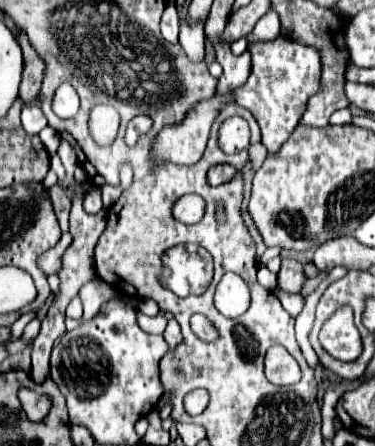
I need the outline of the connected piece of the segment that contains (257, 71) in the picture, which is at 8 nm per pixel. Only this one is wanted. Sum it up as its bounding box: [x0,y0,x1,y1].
[230,36,320,154]

